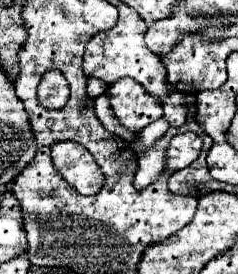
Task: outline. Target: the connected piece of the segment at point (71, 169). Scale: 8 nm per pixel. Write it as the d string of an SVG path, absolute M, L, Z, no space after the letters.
M55 142L51 146L51 160L55 170L82 195L99 192L105 177L93 156L77 142Z

